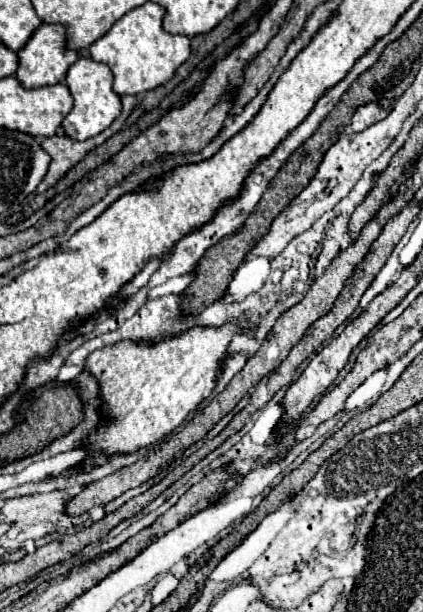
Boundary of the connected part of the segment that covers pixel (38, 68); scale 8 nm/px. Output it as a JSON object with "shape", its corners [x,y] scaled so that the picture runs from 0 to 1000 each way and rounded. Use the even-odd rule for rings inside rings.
{"shape":[[[99,39],[80,59],[66,65],[66,72],[43,85],[47,108],[38,118],[38,127],[52,134],[57,144],[104,144],[137,137],[156,127],[161,111],[189,95],[189,82],[165,82],[156,65],[156,42],[147,39]]]}

